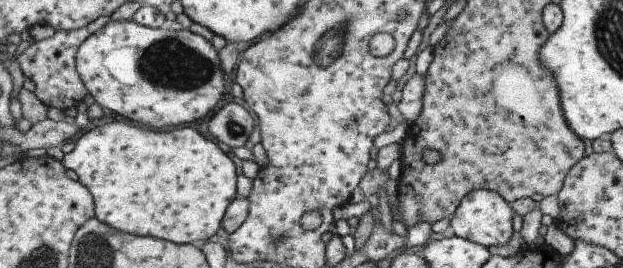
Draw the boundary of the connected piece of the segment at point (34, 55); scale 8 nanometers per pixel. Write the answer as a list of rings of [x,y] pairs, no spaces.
[[[100,16],[87,26],[79,28],[79,30],[70,30],[69,32],[56,30],[50,38],[38,42],[31,41],[21,46],[17,52],[16,61],[24,76],[33,82],[35,86],[34,95],[45,106],[53,106],[53,108],[63,111],[66,108],[77,107],[78,103],[83,100],[83,96],[88,92],[85,90],[85,86],[81,84],[79,76],[77,76],[74,56],[81,42],[109,21],[109,16]]]

